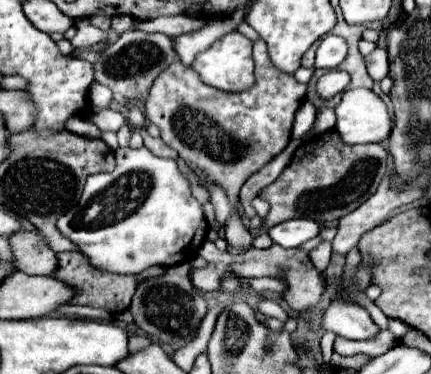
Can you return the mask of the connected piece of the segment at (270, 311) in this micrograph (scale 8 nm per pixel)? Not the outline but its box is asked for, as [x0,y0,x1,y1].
[258,299,289,322]

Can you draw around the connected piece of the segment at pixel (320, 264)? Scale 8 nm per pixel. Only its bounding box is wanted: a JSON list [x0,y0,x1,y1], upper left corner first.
[308,241,332,273]

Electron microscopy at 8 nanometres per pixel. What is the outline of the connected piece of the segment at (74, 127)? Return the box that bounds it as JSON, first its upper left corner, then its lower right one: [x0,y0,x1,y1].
[66,117,102,139]

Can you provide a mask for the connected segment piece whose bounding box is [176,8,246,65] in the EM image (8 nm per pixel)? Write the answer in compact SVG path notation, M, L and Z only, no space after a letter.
M239 8L234 13L234 17L226 17L226 19L220 19L220 21L214 21L214 23L208 23L204 29L200 31L194 31L194 33L184 33L180 37L176 37L176 53L180 58L180 61L184 65L190 65L192 59L196 57L196 53L204 51L206 45L214 43L216 37L228 33L228 31L234 31L236 25L244 19L245 9Z

